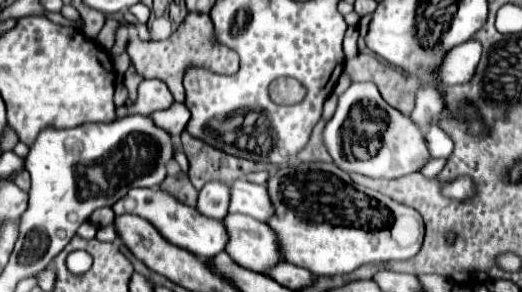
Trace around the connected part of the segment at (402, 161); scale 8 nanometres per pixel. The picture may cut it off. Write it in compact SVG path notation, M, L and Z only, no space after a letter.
M372 81L352 83L350 89L340 95L338 109L326 123L324 143L340 169L372 179L404 177L418 171L430 159L422 131L410 117L390 107Z

